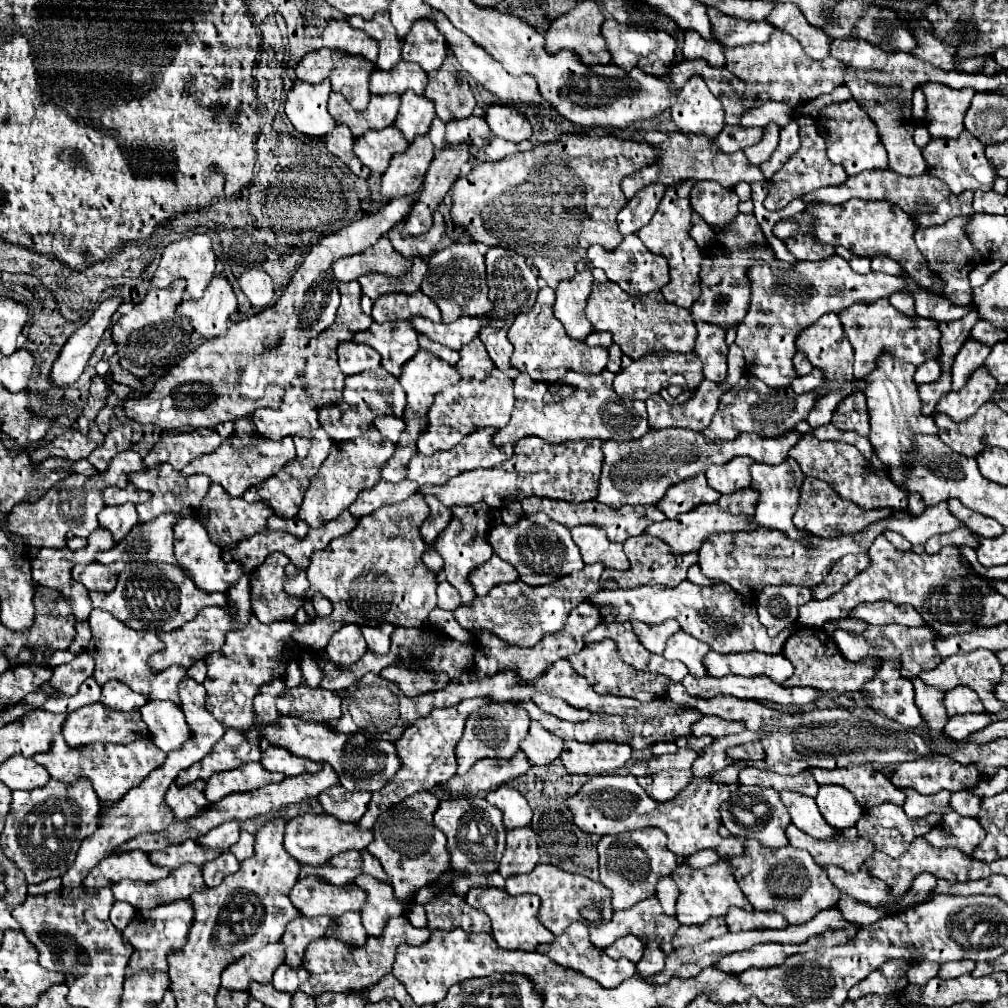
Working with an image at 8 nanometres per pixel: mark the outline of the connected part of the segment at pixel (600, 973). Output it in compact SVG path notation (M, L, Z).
M571 923L567 927L567 933L555 937L551 943L545 943L543 947L539 947L537 953L543 953L547 955L553 963L559 963L561 967L567 967L567 969L573 969L573 971L579 971L581 975L601 983L603 987L617 987L619 983L623 983L625 979L631 979L635 975L635 965L627 959L611 959L607 957L605 951L599 951L593 947L593 943L589 941L589 933L587 933L587 927L583 923Z

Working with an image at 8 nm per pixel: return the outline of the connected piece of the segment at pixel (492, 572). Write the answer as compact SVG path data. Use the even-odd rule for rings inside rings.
M493 555L487 563L479 565L469 575L469 583L473 585L473 589L479 597L487 595L487 591L491 591L491 587L495 587L499 583L511 583L511 581L517 581L517 579L519 579L517 571L509 563L499 559L497 555Z

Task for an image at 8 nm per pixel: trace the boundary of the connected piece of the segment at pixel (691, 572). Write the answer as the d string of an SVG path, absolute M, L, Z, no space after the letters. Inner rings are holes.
M695 564L691 569L688 569L687 579L689 581L693 581L695 585L701 585L701 587L711 587L711 585L715 585L715 583L717 583L717 581L713 581L713 579L707 579L707 577L703 577L703 575L701 575L699 564Z

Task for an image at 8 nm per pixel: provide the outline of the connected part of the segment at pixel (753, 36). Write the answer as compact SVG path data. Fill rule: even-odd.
M707 7L707 15L711 19L711 31L715 31L715 39L719 39L719 43L729 47L747 45L755 41L763 43L775 29L767 21L733 19L729 15L723 15L721 11L715 11L715 7Z

